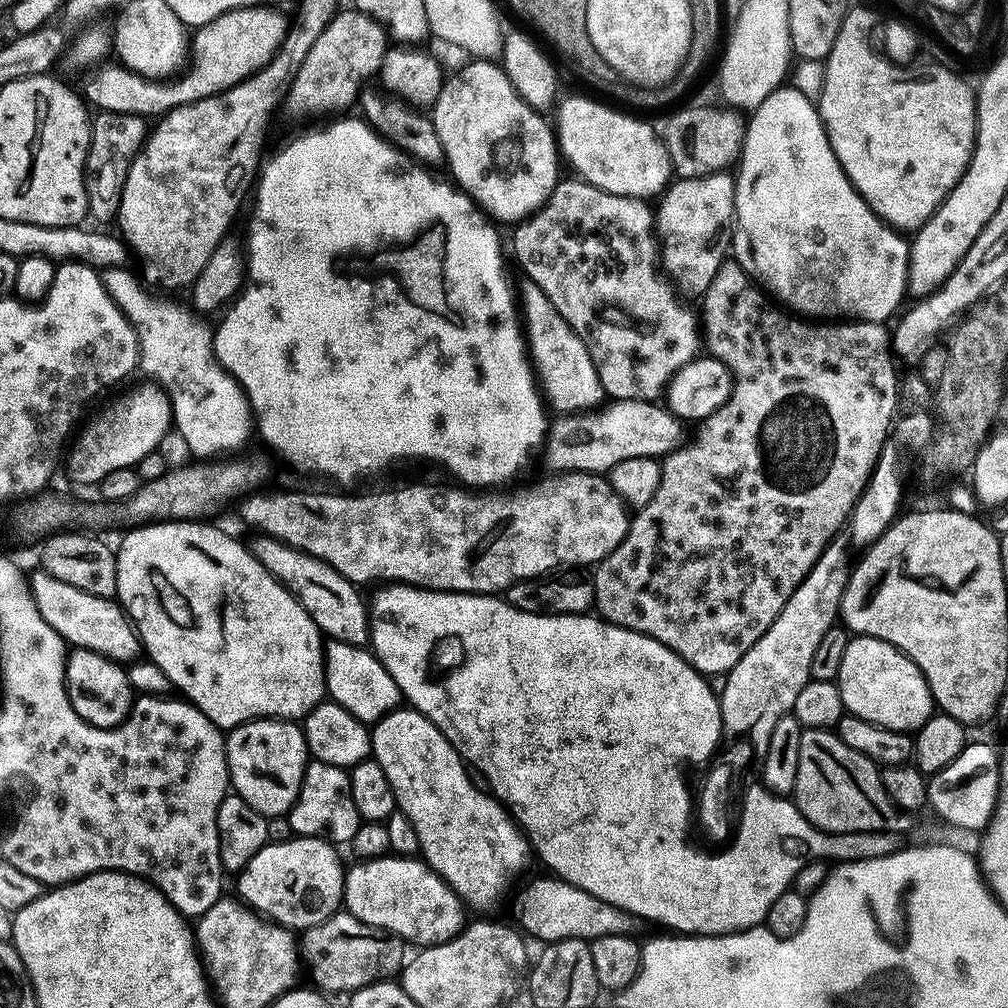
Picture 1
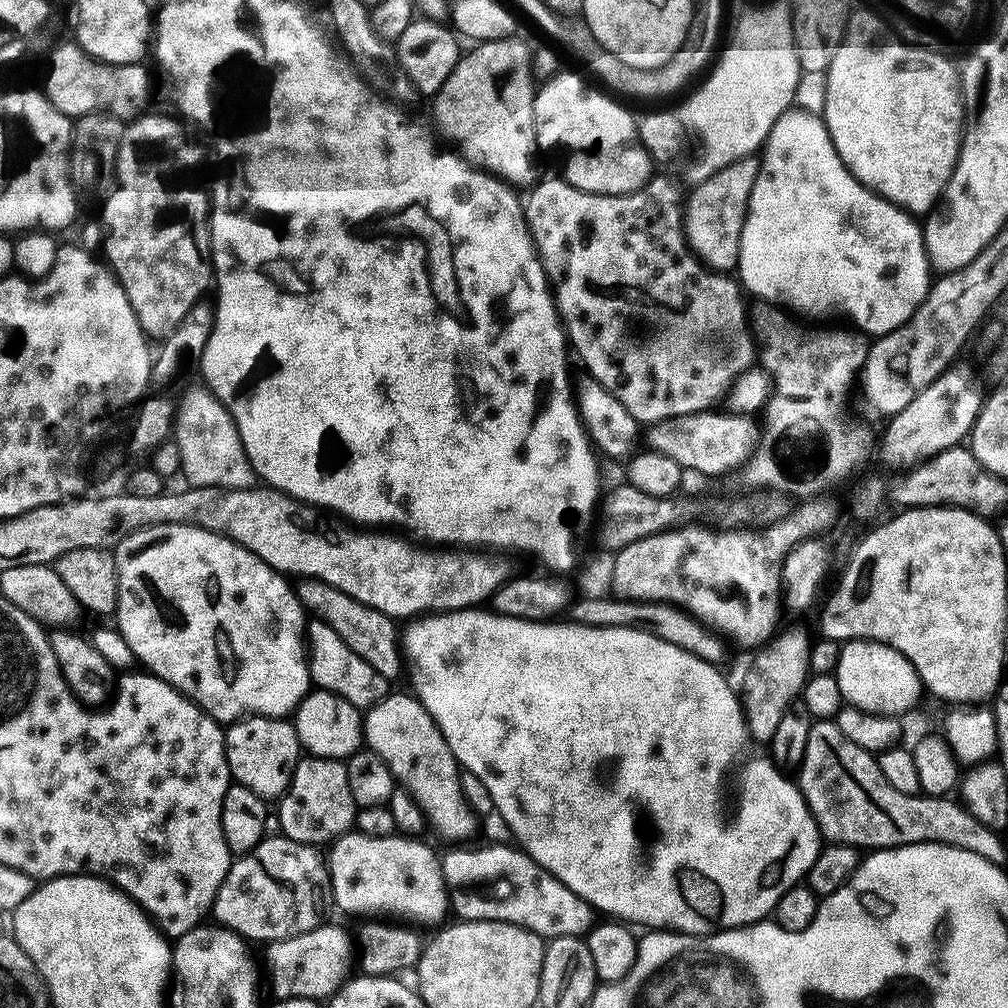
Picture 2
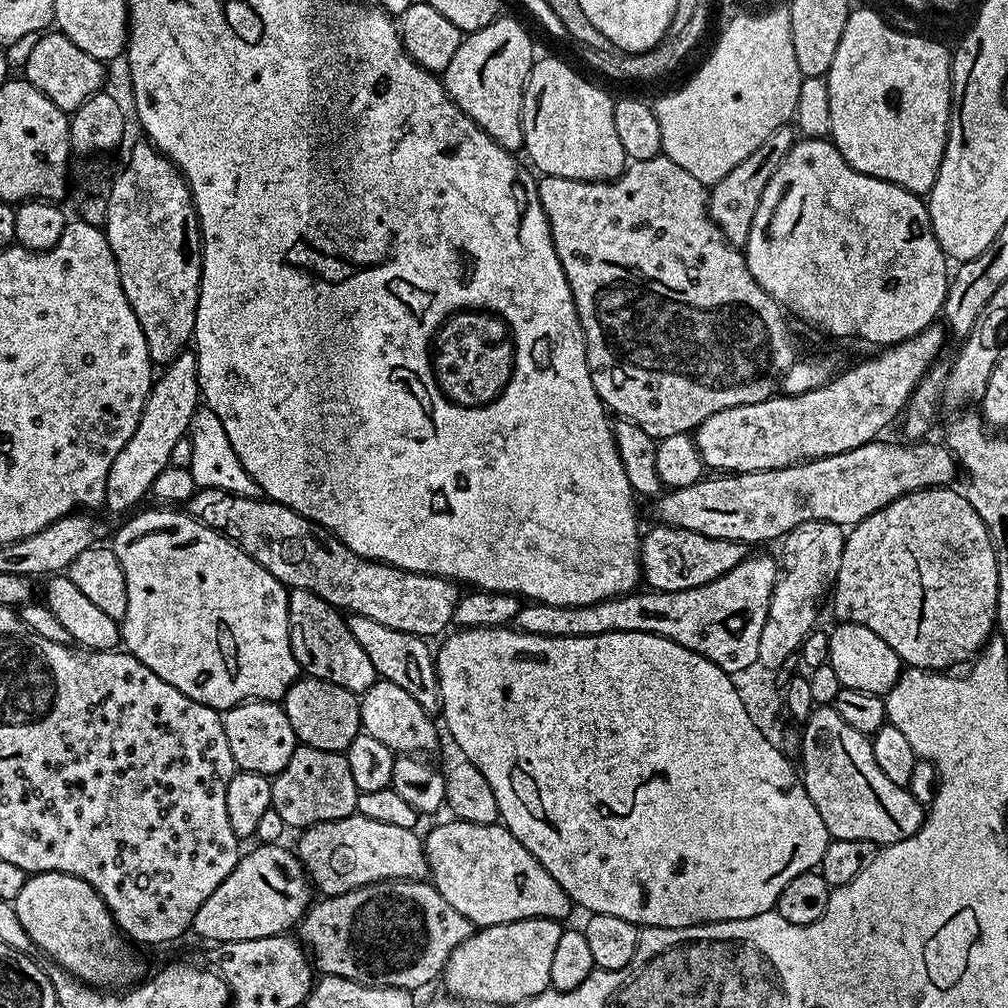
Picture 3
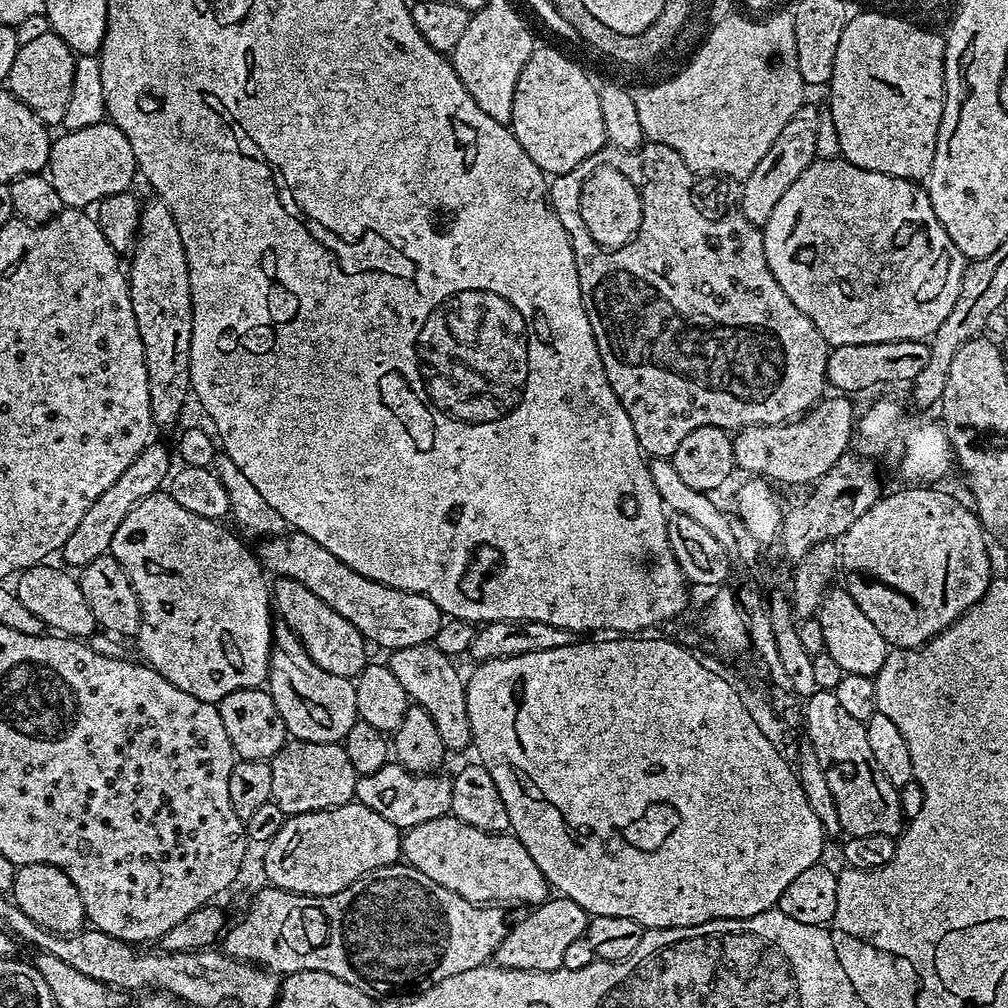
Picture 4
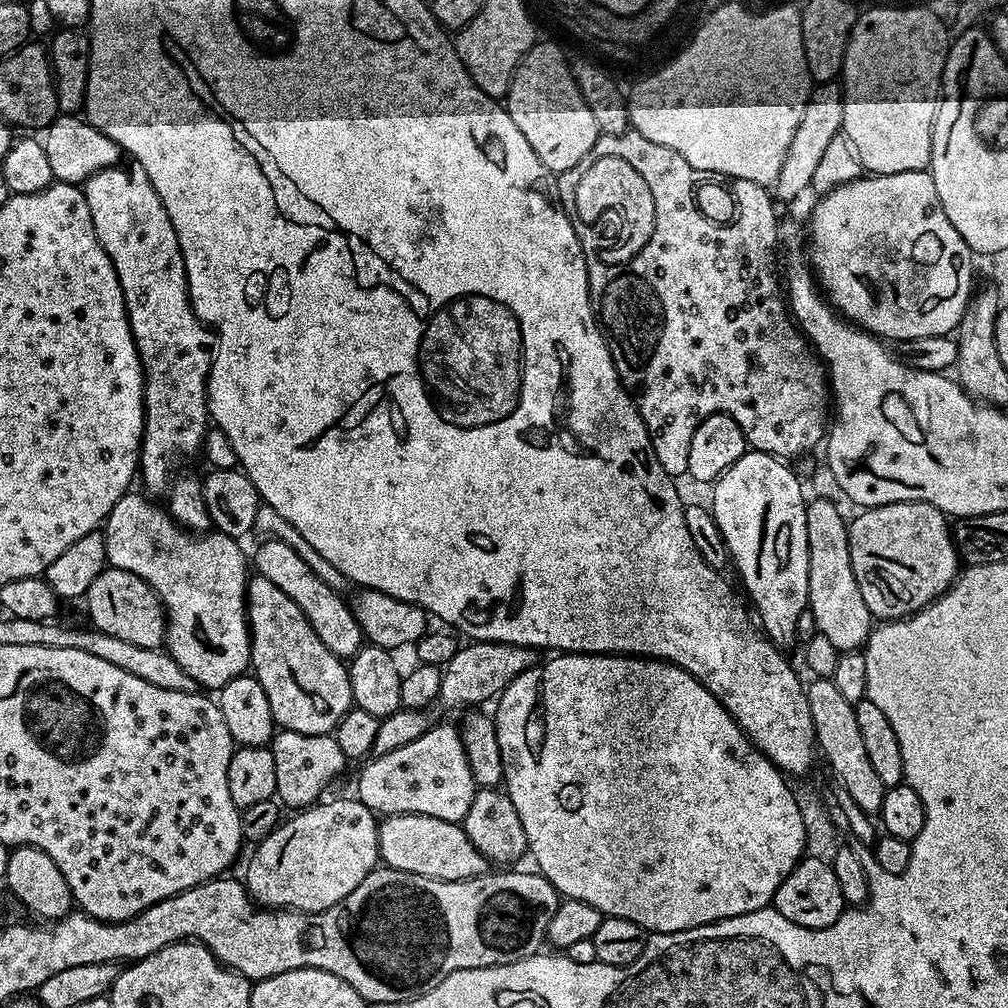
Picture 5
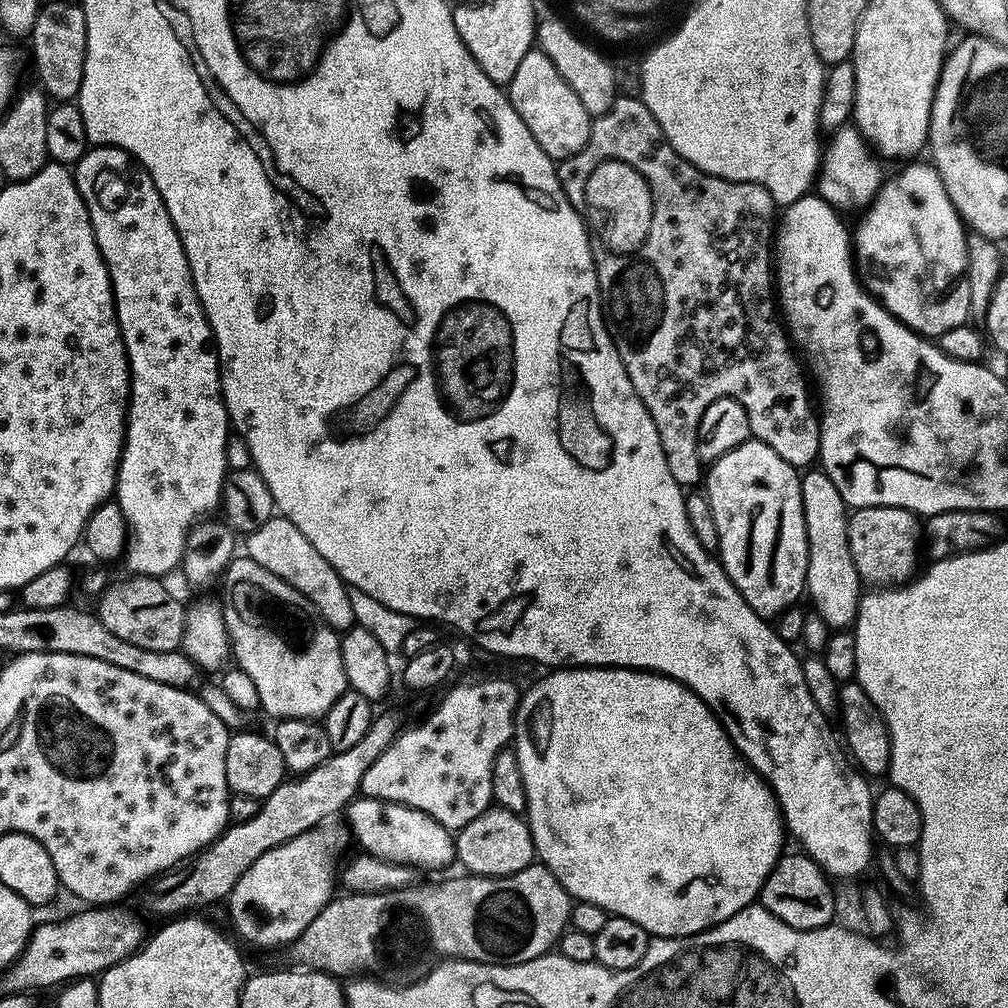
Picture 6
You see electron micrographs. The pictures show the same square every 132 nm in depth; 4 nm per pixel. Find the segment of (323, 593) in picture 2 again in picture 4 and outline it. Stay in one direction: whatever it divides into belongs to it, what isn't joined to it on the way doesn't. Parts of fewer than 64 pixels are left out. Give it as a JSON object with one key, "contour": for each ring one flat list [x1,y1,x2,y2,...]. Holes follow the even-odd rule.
{"contour":[[419,644,409,648,397,648,387,657,389,670,402,682,402,690,406,690,409,701,419,708,424,708,434,718,434,726,438,726,438,734,442,734,442,742,449,753,460,752,472,744,470,714,467,713,466,680,455,668,453,657,442,654,432,644]]}

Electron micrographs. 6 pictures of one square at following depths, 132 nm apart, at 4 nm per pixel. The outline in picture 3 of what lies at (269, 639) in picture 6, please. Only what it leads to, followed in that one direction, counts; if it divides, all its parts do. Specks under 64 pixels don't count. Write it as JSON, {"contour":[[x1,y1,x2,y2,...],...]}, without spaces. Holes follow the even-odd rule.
{"contour":[[297,679,288,687,282,707,300,744,309,744,318,750,343,753,360,733,360,701,357,693,346,690,328,680]]}

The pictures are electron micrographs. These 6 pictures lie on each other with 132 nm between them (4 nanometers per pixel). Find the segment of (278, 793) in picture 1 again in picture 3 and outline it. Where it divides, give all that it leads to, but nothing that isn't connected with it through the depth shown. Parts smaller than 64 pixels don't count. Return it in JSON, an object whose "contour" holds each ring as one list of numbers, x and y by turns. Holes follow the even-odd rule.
{"contour":[[246,700,227,709,222,719,226,742,230,742,230,754,239,771,275,778,286,766,286,762,290,762,290,754,294,754,298,746,296,735,290,726,290,718,286,718,279,703,270,700]]}

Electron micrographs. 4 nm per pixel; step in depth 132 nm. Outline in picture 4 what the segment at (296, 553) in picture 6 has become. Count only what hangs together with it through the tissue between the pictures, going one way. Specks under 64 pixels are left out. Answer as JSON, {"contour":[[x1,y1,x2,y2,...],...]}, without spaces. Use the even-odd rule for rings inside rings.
{"contour":[[285,576,271,581,270,595,275,615,287,624,302,642,306,654,310,654,310,658,314,658,314,662,322,666,322,670,349,678,359,677,370,660,367,650,364,649,366,641,364,635,351,622,338,614,338,610,326,606,326,602,322,602,322,598,314,594,314,590,306,590,302,582]]}

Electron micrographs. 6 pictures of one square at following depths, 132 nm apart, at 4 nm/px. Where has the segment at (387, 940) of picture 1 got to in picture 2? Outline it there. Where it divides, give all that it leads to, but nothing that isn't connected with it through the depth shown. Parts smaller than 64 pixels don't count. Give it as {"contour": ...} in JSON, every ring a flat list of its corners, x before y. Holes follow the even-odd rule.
{"contour":[[321,923,308,932,267,945,268,962,272,966,272,992,276,1000,306,998,324,1002,349,979,348,963,352,960,352,940,346,929,328,923]]}

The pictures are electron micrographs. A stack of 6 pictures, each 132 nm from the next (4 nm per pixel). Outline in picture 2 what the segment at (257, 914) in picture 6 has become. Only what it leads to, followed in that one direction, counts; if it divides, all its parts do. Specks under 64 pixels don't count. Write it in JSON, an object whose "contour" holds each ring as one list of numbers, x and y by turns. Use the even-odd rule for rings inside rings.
{"contour":[[349,830,339,837,331,845,332,853,327,853,326,863,328,865,328,874,332,877,332,895,331,899,344,912,353,912,356,916,376,916,372,918,384,918,380,916,401,916,404,920,413,920,416,924,436,924,439,925,444,915,449,915,450,912,450,893,447,884,444,883,444,870,442,867,442,860,439,855,435,856,426,845,423,844,423,839,409,838,399,834,395,836,383,836,382,838,370,838,366,834]]}

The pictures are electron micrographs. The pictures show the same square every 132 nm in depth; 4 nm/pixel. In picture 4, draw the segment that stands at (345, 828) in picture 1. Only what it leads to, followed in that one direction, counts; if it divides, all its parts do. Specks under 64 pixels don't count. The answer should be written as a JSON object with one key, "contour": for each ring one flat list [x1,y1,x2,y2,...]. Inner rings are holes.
{"contour":[[292,738,285,742,282,750,278,750,278,754,272,757,270,763,272,766,271,803,282,806,285,817,307,812,324,812,328,808,341,808,344,804,353,803,358,777,354,766,350,766,350,758,346,758,343,743,323,744]]}

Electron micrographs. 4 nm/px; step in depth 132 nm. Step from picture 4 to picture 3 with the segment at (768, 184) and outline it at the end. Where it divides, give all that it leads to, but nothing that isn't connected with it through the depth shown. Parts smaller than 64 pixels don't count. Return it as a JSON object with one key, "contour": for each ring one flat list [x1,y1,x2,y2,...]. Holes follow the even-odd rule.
{"contour":[[791,123,784,124,750,158,738,162,726,178,722,178,717,184,711,185,708,194,708,217,716,223,716,229,727,239,734,248,743,249,750,238,750,226,754,222,754,210,758,210,758,202,762,198,762,190,766,190,766,182,774,178,781,160,786,158,786,154,792,149,792,145,798,139,798,132]]}

